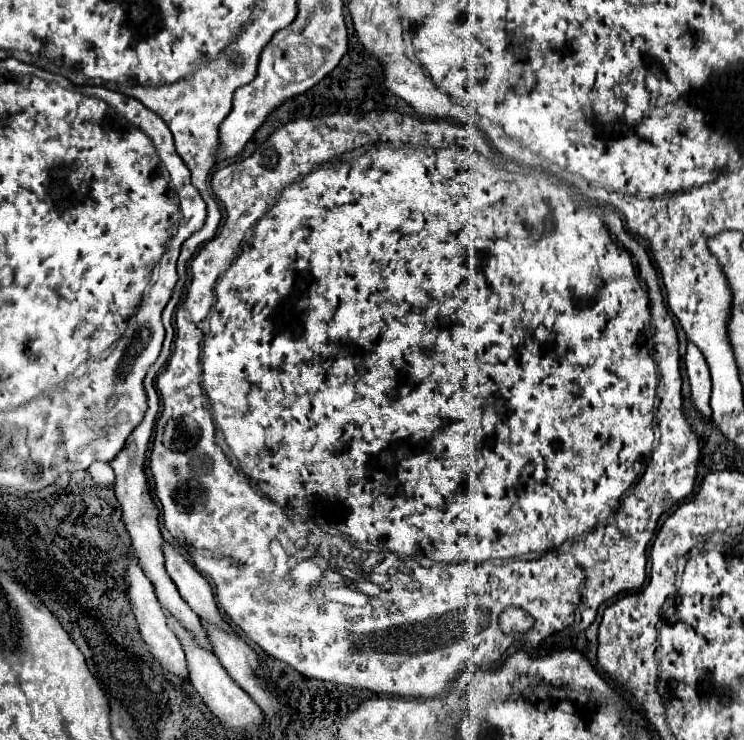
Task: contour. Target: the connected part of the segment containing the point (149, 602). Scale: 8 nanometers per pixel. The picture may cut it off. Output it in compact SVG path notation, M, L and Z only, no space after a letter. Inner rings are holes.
M136 559L128 565L126 569L126 575L124 575L124 581L126 581L126 593L128 593L128 599L130 599L130 605L132 605L132 611L136 615L136 621L138 621L138 629L140 629L140 635L144 639L144 643L148 645L148 651L156 657L156 661L166 669L170 671L172 675L188 681L188 663L186 663L186 655L182 651L182 645L178 641L178 637L172 633L172 629L168 627L168 617L166 613L162 611L158 599L156 599L156 593L152 591L152 583L148 583L146 575L142 575L140 571L140 565L136 563Z

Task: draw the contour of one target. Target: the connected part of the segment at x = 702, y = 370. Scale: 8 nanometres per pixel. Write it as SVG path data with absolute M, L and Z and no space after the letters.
M688 343L684 363L686 363L686 375L690 379L692 403L704 419L710 419L710 371L696 345Z

